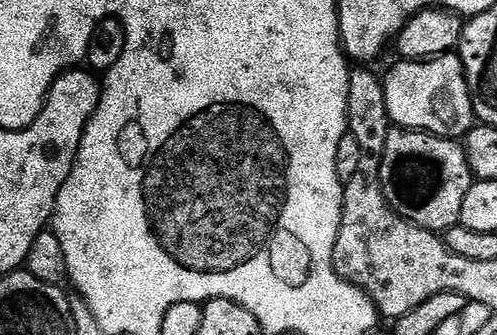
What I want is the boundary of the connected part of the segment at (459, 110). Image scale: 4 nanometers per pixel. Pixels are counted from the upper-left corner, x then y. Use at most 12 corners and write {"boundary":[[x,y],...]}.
{"boundary":[[458,53],[383,79],[400,129],[459,140],[476,123]]}

